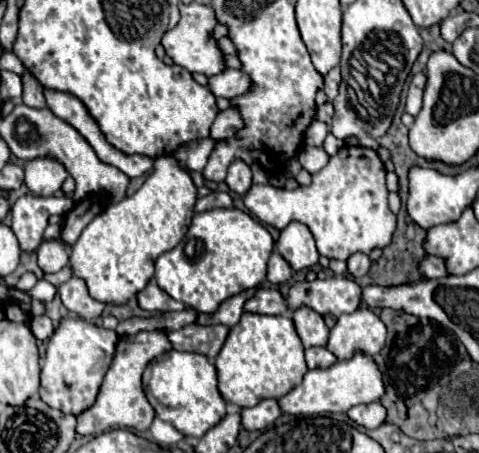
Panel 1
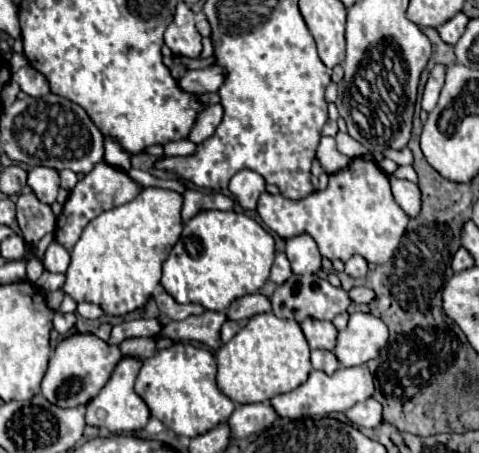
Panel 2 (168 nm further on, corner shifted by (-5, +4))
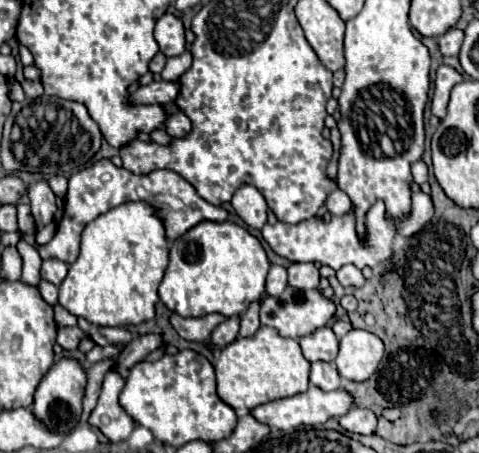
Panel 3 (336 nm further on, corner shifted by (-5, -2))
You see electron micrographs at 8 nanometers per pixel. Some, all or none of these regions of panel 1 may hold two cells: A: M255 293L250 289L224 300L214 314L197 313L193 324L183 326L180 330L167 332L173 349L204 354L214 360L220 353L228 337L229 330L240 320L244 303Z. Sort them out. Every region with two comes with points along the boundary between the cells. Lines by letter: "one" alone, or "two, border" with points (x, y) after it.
A: two, border (194, 323), (199, 325), (222, 323), (230, 327)

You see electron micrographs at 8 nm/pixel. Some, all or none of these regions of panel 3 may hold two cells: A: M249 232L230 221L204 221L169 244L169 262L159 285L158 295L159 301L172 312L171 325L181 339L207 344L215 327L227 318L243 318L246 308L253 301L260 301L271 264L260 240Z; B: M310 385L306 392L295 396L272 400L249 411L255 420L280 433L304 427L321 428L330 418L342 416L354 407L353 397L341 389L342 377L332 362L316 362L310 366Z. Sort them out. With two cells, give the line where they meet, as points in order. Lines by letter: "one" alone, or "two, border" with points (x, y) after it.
A: two, border (172, 313), (174, 312), (183, 317), (201, 317), (217, 312), (226, 318)
B: two, border (310, 385), (316, 385), (325, 390), (340, 389)

